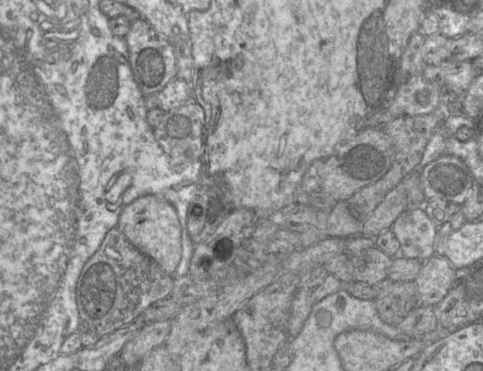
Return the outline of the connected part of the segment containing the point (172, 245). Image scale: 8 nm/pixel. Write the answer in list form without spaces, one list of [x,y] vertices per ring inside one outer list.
[[[143,195],[124,207],[117,228],[123,235],[162,270],[174,275],[182,257],[181,225],[175,207],[155,195]]]

